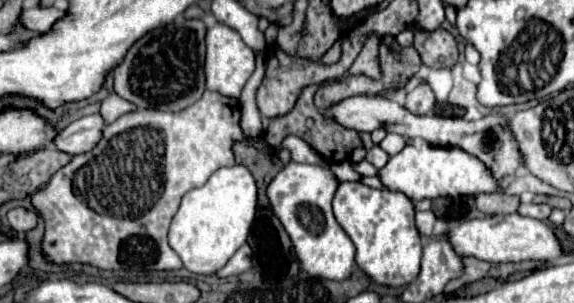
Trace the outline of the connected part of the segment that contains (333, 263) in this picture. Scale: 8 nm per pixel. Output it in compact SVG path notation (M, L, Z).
M290 160L266 186L272 214L288 232L300 268L314 278L344 280L354 268L354 244L332 214L332 198L340 182L328 164L300 164Z

